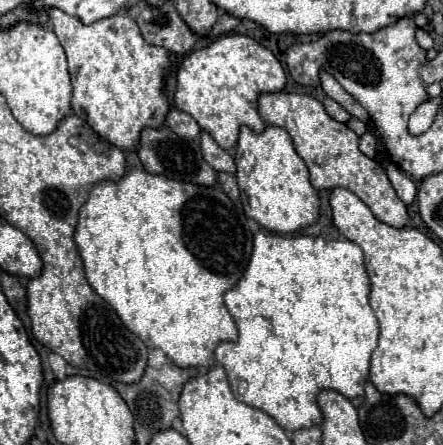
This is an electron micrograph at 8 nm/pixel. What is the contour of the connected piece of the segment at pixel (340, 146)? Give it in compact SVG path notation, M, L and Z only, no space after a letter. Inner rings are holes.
M273 92L261 94L257 100L257 110L263 122L275 124L285 128L295 144L297 154L305 160L311 184L317 190L331 190L331 188L347 188L357 194L375 214L377 220L393 226L403 228L407 226L407 206L397 198L385 170L359 150L357 134L341 122L335 122L323 108L323 104L307 94L287 94L287 92Z

